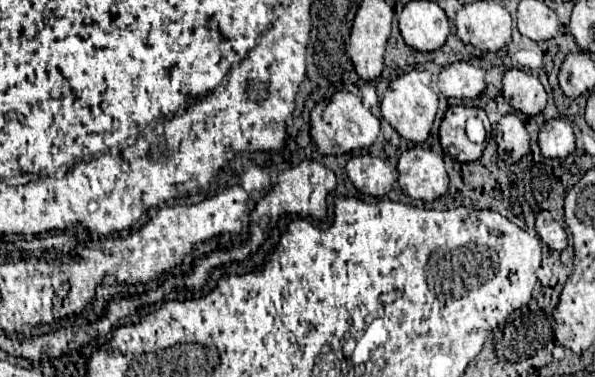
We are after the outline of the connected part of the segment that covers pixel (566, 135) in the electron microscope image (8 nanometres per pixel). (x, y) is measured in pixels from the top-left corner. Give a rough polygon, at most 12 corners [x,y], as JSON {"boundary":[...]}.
{"boundary":[[546,121],[538,131],[544,157],[568,157],[576,149],[572,125]]}

